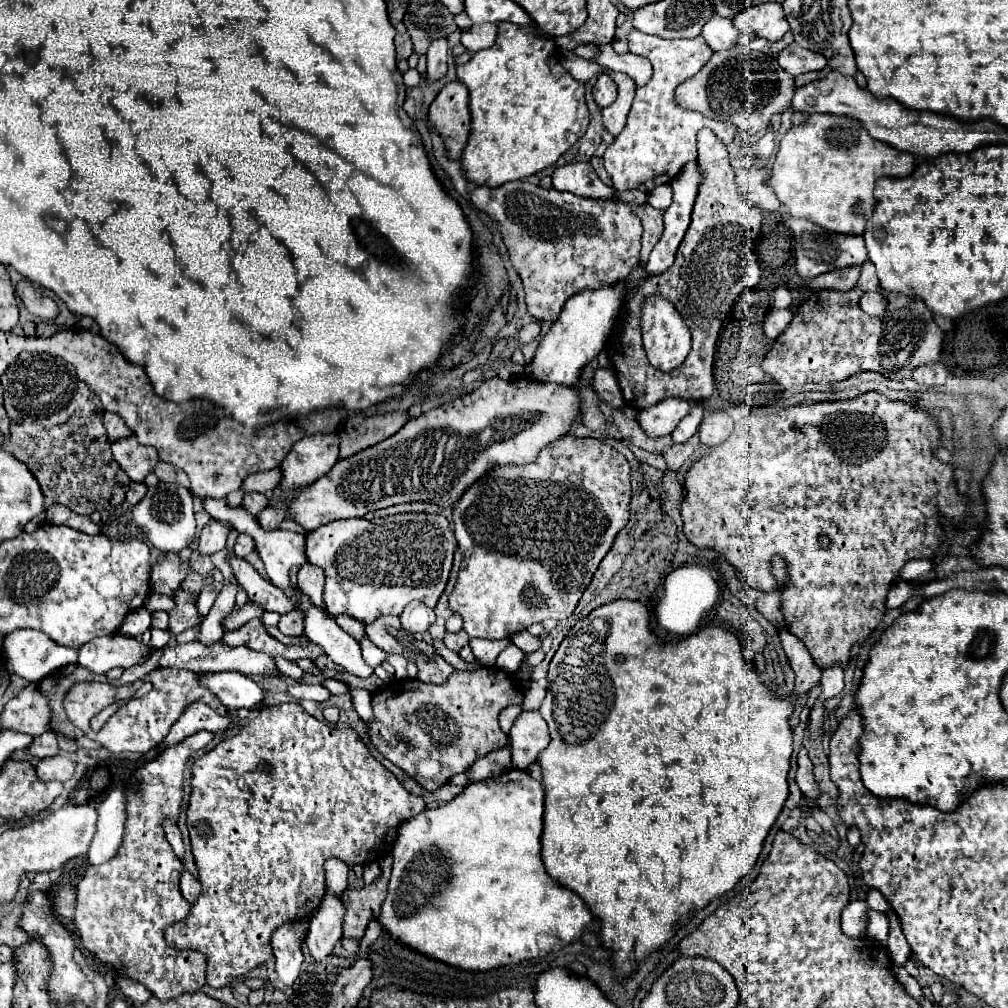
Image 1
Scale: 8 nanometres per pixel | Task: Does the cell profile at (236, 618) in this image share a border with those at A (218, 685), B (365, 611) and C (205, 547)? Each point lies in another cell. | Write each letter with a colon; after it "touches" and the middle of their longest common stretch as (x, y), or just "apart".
A: apart
B: apart
C: apart

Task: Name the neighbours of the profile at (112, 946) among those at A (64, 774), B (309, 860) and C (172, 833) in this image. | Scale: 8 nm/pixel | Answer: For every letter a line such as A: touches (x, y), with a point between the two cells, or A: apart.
A: apart
B: touches (187, 949)
C: touches (168, 840)

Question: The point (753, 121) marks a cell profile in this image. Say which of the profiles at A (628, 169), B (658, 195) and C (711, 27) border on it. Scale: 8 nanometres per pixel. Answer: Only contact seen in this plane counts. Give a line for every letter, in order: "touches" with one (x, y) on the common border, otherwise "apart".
A: touches (695, 110)
B: apart
C: touches (724, 49)

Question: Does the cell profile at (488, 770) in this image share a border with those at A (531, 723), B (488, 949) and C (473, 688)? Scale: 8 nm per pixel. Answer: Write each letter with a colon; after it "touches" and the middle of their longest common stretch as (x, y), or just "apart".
A: touches (510, 757)
B: touches (493, 776)
C: touches (484, 755)

